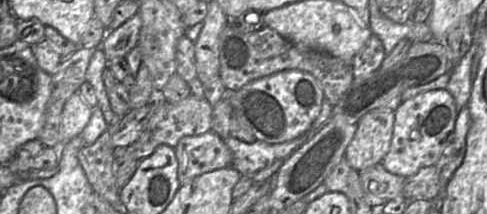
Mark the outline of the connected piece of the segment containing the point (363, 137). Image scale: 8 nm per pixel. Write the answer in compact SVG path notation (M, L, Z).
M386 108L373 110L359 120L344 155L351 168L360 172L382 162L390 148L394 120L395 112Z

